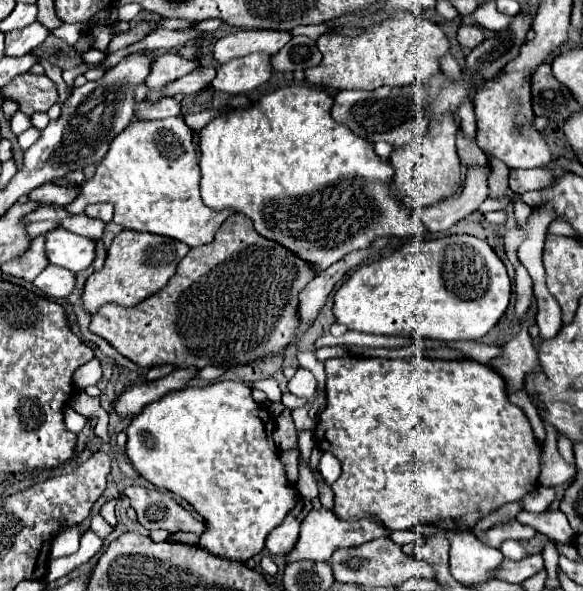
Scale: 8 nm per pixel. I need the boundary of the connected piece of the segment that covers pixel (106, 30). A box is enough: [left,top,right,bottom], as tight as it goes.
[89,23,117,51]

